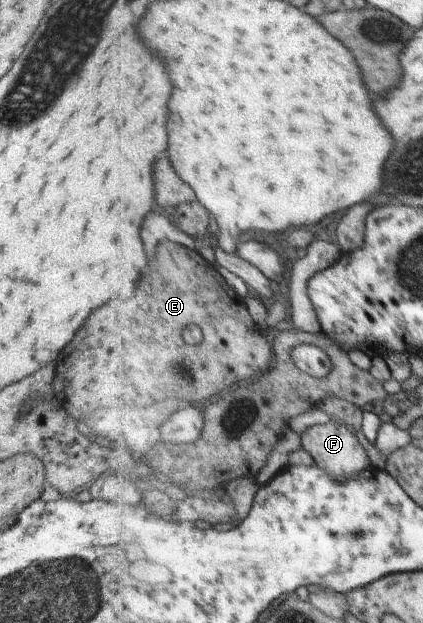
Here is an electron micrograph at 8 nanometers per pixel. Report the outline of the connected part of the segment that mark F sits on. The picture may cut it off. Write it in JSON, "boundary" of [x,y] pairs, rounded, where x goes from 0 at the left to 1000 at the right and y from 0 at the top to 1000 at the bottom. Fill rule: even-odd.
{"boundary":[[[785,674],[773,681],[740,684],[714,695],[714,705],[716,719],[740,734],[747,746],[778,753],[797,772],[849,769],[879,751],[863,714],[816,679]]]}

